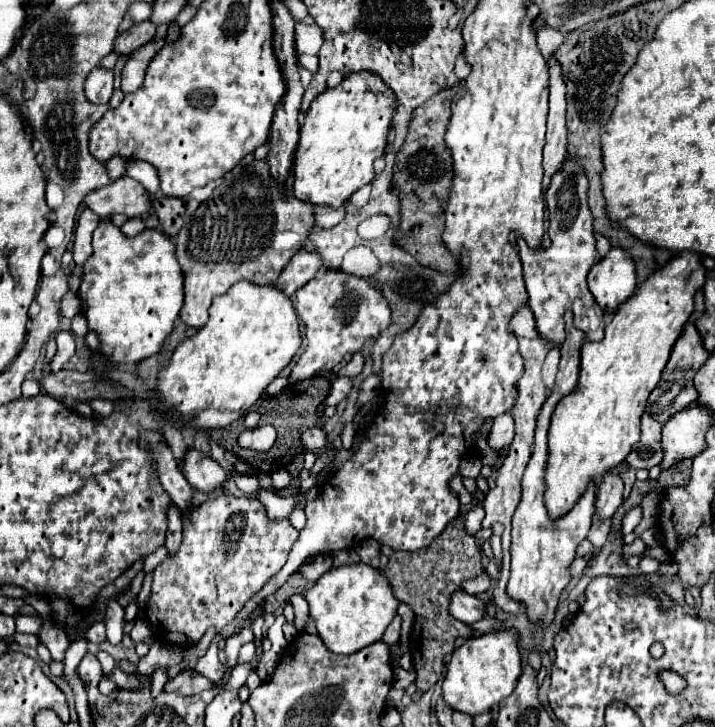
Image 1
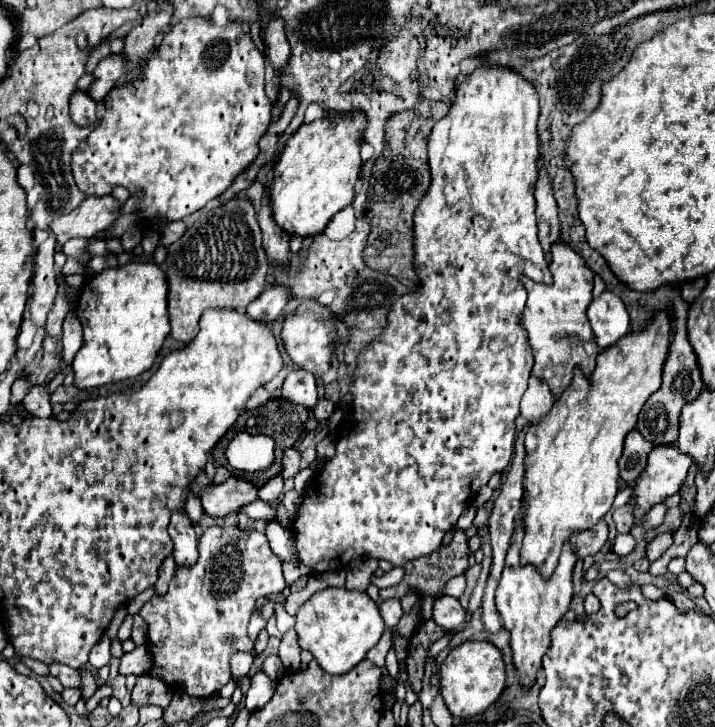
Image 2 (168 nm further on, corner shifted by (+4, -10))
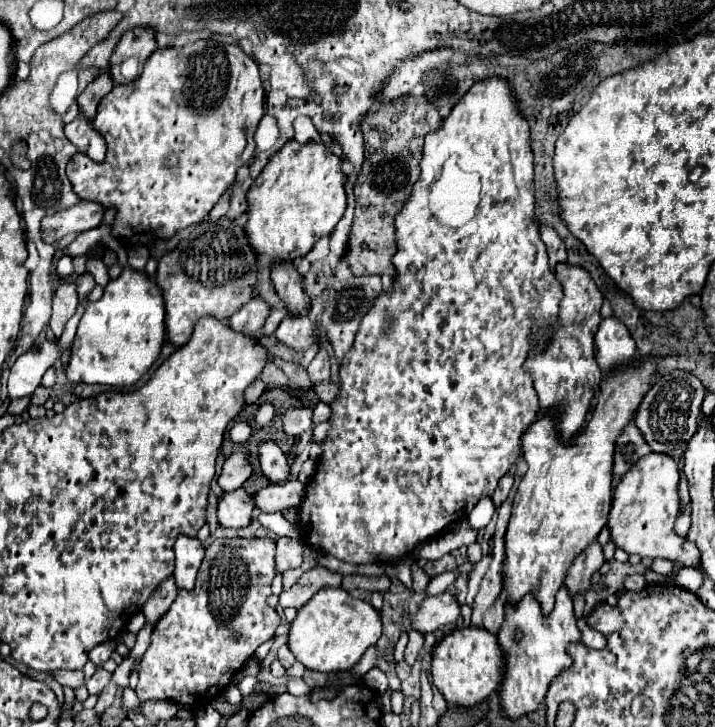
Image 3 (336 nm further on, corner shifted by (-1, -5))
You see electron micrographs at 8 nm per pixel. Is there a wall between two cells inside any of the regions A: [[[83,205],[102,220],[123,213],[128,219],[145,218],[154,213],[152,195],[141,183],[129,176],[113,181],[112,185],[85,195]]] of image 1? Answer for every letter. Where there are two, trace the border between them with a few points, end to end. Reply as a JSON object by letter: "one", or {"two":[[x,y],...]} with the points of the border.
{"A":"one"}

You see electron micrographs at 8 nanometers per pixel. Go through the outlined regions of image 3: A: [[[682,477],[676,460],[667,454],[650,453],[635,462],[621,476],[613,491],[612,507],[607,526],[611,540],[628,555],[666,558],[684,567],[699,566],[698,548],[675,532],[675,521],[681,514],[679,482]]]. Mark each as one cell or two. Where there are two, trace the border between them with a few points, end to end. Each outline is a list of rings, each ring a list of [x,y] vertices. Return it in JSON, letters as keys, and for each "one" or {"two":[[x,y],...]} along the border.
{"A":"one"}

